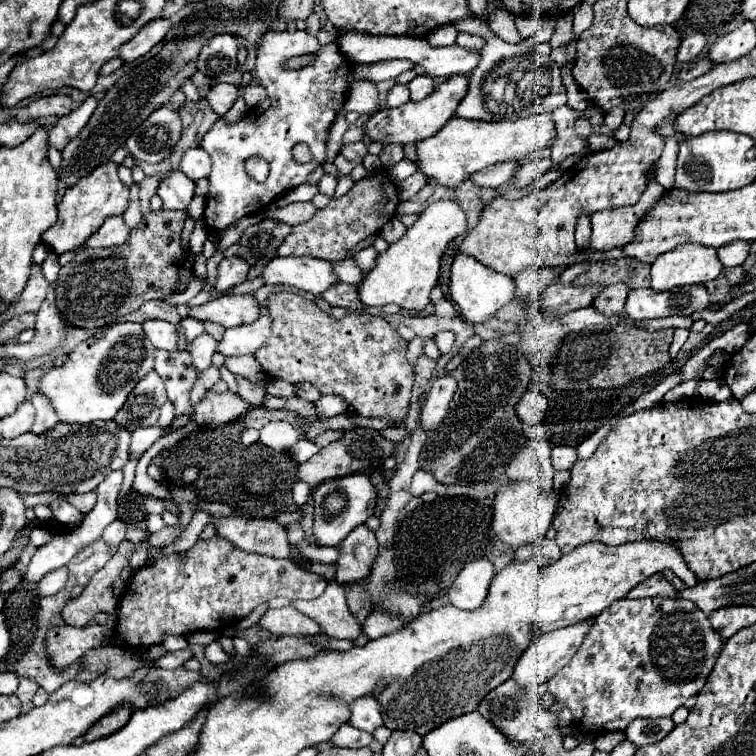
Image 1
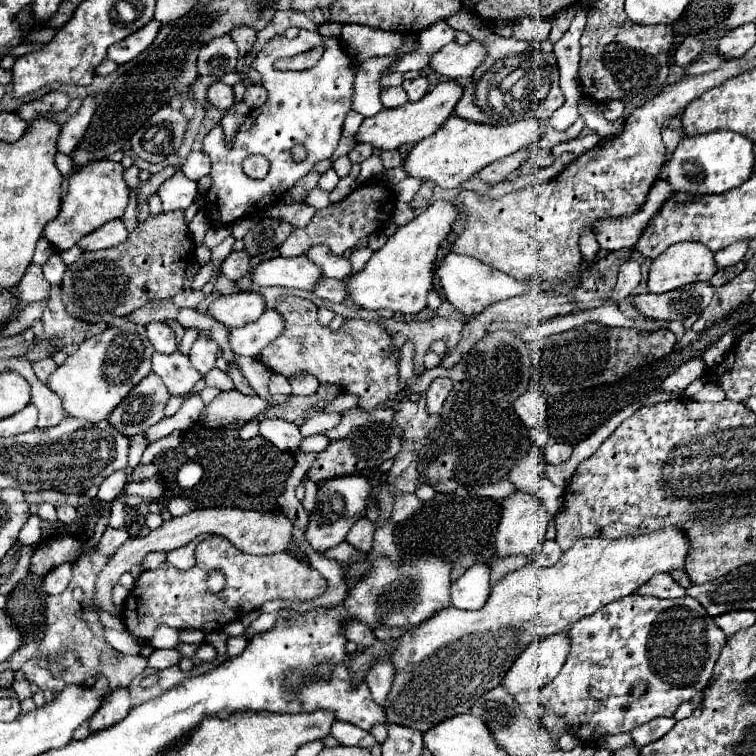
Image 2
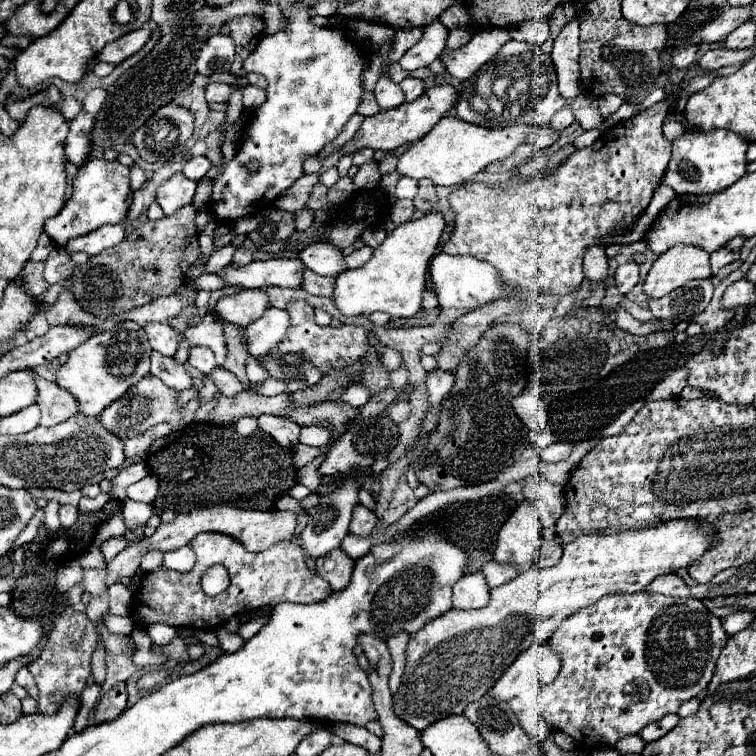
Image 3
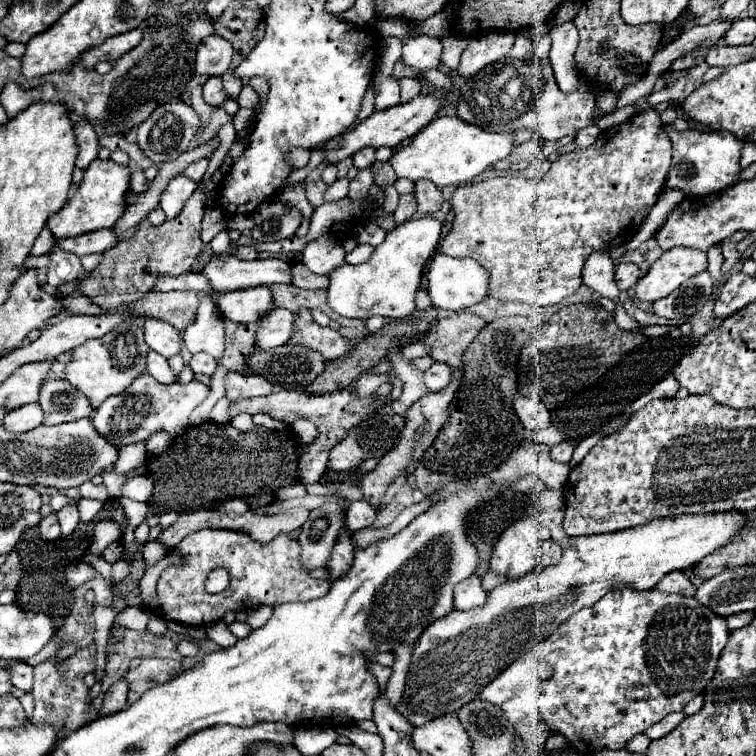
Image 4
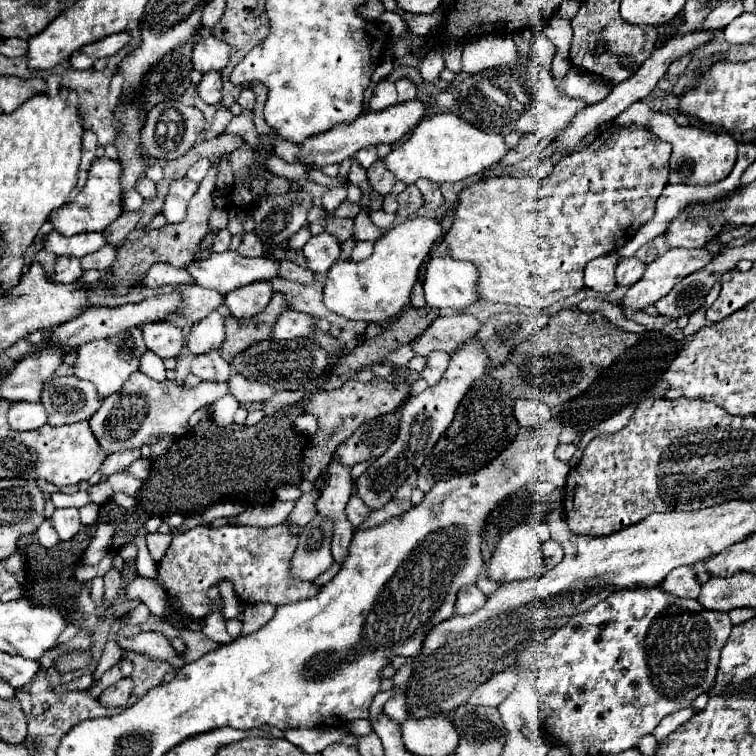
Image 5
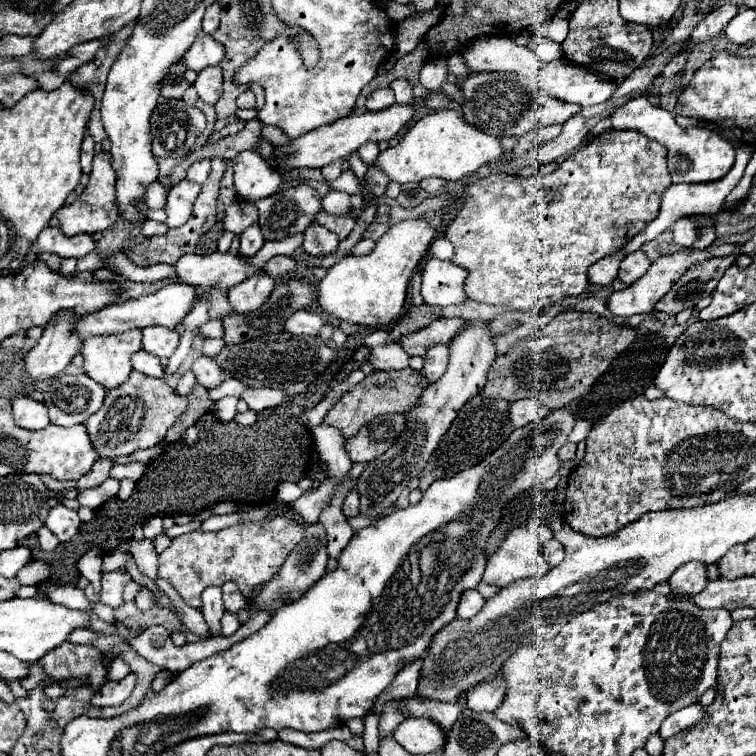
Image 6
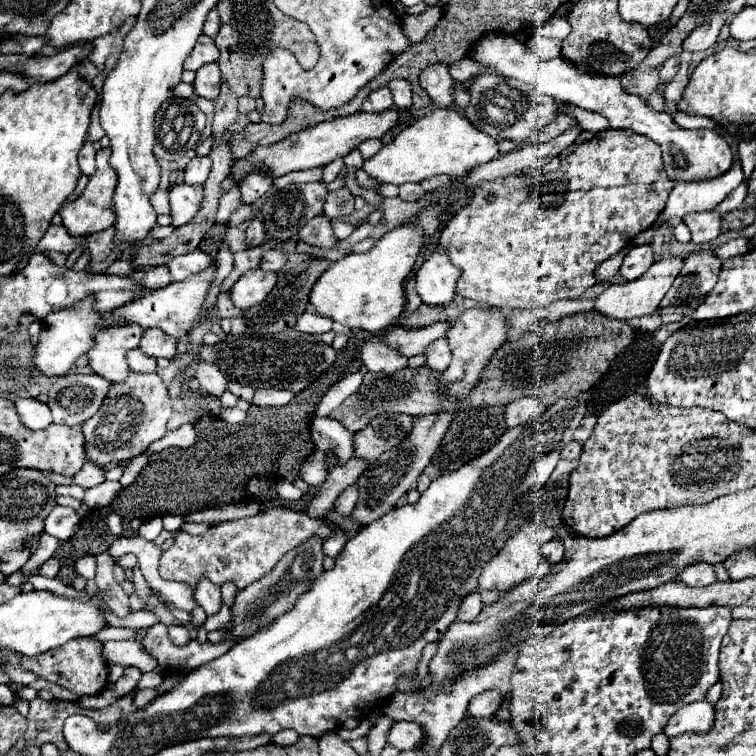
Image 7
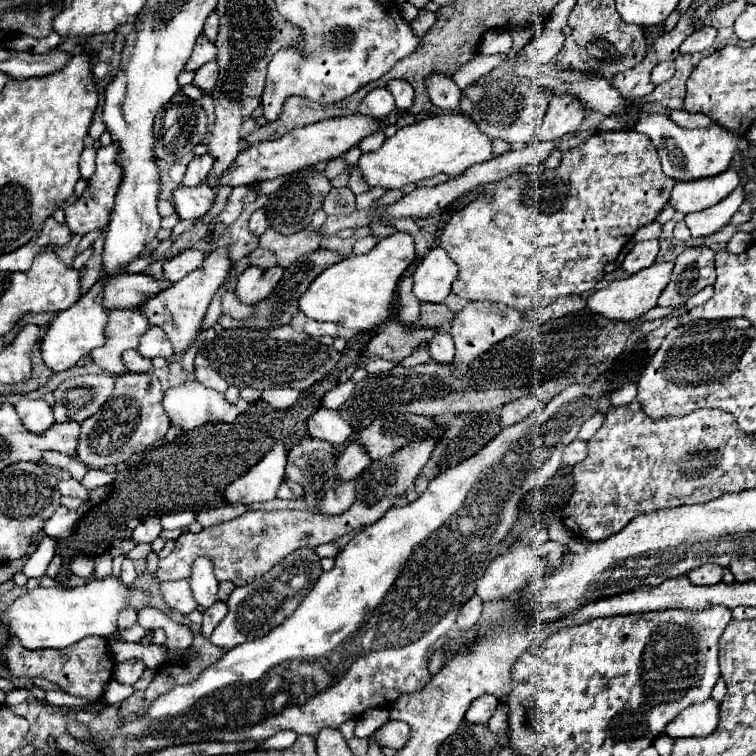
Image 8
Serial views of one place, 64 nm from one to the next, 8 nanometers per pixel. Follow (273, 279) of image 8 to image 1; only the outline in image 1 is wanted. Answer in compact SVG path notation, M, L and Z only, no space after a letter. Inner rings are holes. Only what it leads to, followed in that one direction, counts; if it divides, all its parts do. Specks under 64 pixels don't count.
M226 294L226 296L216 296L202 306L190 308L188 316L200 322L210 320L224 328L234 328L242 324L252 324L260 316L260 306L250 294L244 294L244 296Z

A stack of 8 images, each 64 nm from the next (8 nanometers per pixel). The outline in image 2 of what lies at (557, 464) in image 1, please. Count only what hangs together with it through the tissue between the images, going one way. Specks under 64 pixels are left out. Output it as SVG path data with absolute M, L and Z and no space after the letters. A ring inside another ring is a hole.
M548 444L546 446L546 460L550 464L562 464L570 458L572 454L572 446L566 446L566 444Z

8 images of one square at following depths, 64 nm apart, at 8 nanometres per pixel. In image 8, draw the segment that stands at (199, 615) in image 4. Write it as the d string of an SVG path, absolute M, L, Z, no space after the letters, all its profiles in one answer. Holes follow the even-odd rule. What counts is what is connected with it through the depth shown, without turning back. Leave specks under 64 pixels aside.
M438 434L424 438L416 436L412 444L398 448L392 456L386 456L384 460L372 462L356 480L358 484L358 496L350 510L346 510L340 516L326 516L326 514L312 514L312 512L300 512L300 510L272 510L272 512L246 512L230 522L216 524L212 528L202 530L200 534L184 532L176 538L174 550L160 560L158 564L158 578L160 580L180 580L188 578L192 574L192 564L198 556L208 556L214 560L216 580L218 582L234 582L236 586L244 586L260 576L264 576L272 566L276 566L284 556L288 556L292 550L298 550L302 546L318 546L324 542L334 542L340 536L362 530L376 520L380 520L394 502L414 490L414 480L418 472L428 462L436 442Z

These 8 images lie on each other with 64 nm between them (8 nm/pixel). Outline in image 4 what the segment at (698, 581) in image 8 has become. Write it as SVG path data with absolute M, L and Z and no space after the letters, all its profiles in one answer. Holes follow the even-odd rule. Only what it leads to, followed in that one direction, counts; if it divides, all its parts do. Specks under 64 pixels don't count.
M670 572L656 584L656 590L664 594L682 594L682 596L694 596L696 592L696 588L692 586L692 582L686 578L684 572Z

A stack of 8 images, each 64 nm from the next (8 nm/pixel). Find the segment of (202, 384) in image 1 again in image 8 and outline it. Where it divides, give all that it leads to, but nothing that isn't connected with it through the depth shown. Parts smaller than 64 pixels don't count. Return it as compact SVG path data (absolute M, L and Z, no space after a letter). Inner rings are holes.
M271 388L260 392L260 400L268 402L270 406L284 410L288 406L292 406L298 400L298 390L293 388Z

